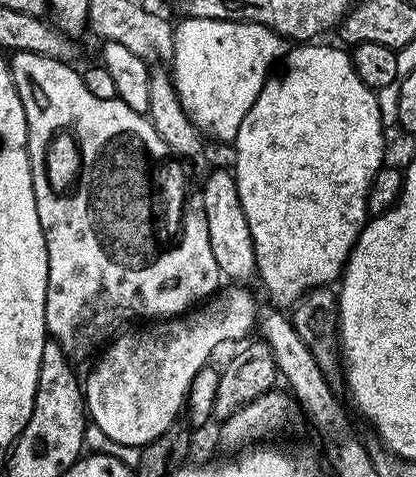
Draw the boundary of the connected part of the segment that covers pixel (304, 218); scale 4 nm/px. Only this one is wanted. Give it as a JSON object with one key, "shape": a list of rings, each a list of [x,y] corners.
{"shape":[[[298,44],[281,59],[280,69],[267,78],[260,96],[256,96],[256,104],[248,108],[248,116],[244,116],[244,124],[240,124],[240,132],[234,137],[234,166],[232,173],[236,180],[236,188],[240,192],[240,204],[244,204],[244,216],[248,216],[248,232],[252,232],[252,244],[256,252],[257,281],[266,285],[266,290],[274,298],[283,298],[287,304],[302,297],[308,290],[316,286],[330,286],[341,279],[346,269],[346,261],[350,258],[352,248],[360,236],[362,227],[368,221],[367,198],[370,186],[379,169],[384,166],[382,149],[386,142],[382,139],[384,127],[378,96],[373,89],[366,86],[354,67],[353,57],[334,46],[316,46],[318,44]]]}

